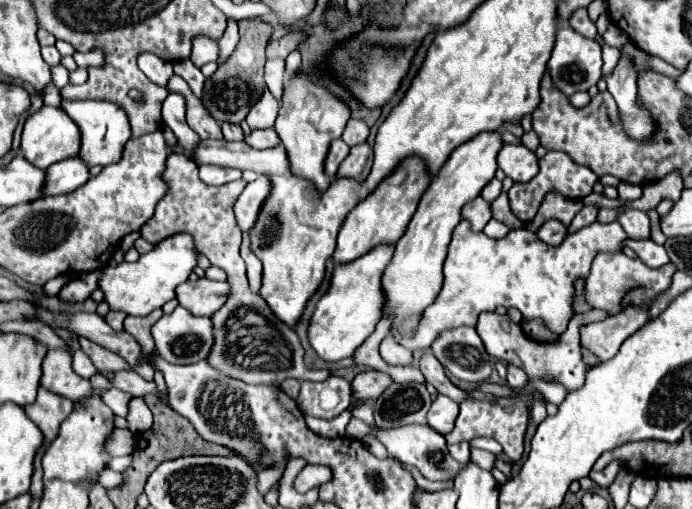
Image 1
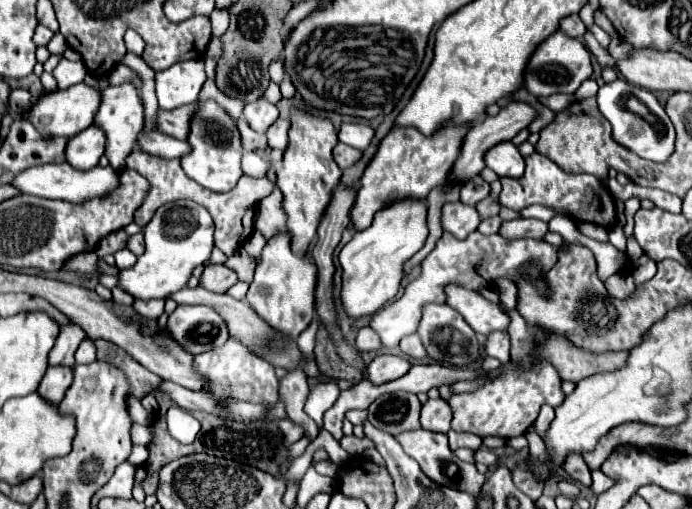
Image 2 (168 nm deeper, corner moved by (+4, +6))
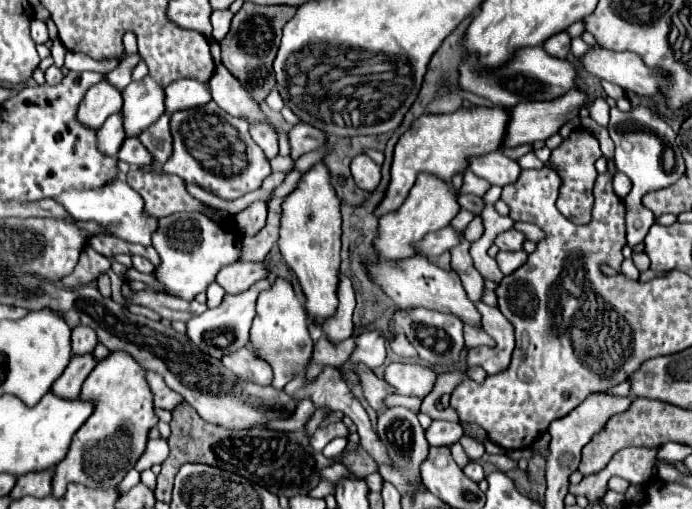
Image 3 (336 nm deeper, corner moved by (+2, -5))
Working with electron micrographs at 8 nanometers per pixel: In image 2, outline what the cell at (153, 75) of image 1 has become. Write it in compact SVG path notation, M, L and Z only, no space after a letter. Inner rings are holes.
M127 29L127 33L125 33L125 45L127 45L127 51L131 51L131 53L139 53L139 55L143 55L143 39L133 31L133 29Z

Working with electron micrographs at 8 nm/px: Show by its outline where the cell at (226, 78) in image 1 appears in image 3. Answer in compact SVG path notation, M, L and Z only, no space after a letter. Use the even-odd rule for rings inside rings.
M251 2L243 4L243 8L231 20L229 34L219 42L223 66L247 88L249 96L259 104L275 86L273 60L279 48L279 36L283 26L295 16L295 12L295 6L257 6Z

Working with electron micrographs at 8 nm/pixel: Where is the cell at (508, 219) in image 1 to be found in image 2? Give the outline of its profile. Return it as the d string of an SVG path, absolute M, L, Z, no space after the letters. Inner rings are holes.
M485 197L483 201L479 201L475 205L475 209L481 215L481 219L489 219L489 217L495 217L499 213L499 203L495 197Z

